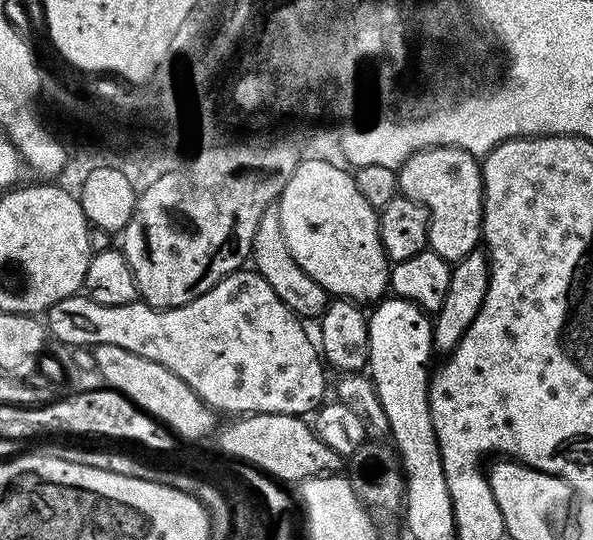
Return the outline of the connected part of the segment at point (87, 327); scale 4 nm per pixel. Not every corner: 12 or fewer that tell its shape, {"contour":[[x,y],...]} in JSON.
{"contour":[[253,269],[182,307],[51,305],[70,348],[119,345],[214,411],[305,417],[326,368]]}

